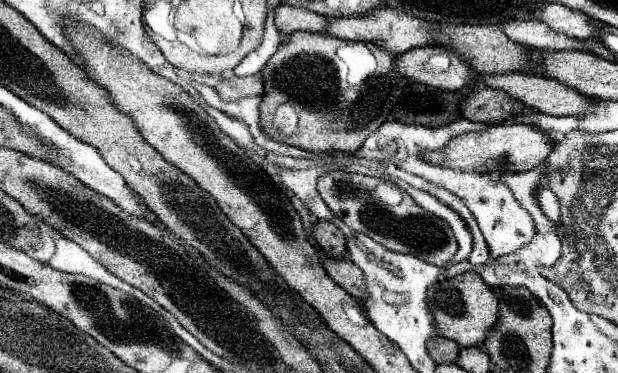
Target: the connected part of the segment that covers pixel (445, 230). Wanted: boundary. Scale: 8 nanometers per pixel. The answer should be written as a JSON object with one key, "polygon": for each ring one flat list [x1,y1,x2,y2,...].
{"polygon":[[336,170,326,172,318,178,318,192,340,220,344,220,356,232,370,236,388,250,414,254,434,266,446,266,446,262,458,250,456,238,452,236,448,224,432,216,430,212,424,212,406,192,400,192,400,188,390,182,364,174,348,174]]}

